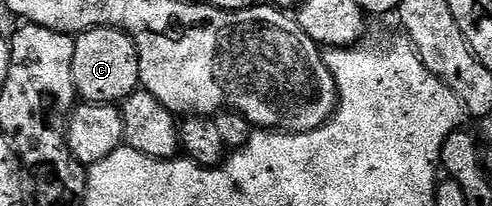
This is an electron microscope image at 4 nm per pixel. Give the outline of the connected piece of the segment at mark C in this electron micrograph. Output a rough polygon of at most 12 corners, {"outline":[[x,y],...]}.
{"outline":[[90,28],[74,41],[85,103],[121,105],[142,82],[134,40]]}

